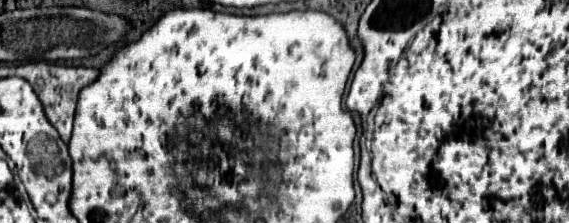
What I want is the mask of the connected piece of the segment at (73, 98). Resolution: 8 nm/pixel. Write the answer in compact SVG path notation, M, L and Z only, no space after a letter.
M32 63L32 65L24 65L24 69L16 71L18 77L26 79L34 93L40 95L40 101L44 105L44 113L48 117L48 121L58 129L60 137L68 143L72 137L72 127L74 127L74 115L76 115L76 105L78 105L78 95L84 87L88 87L88 83L92 83L92 79L100 77L98 69L64 69L64 67L48 67L48 63Z

